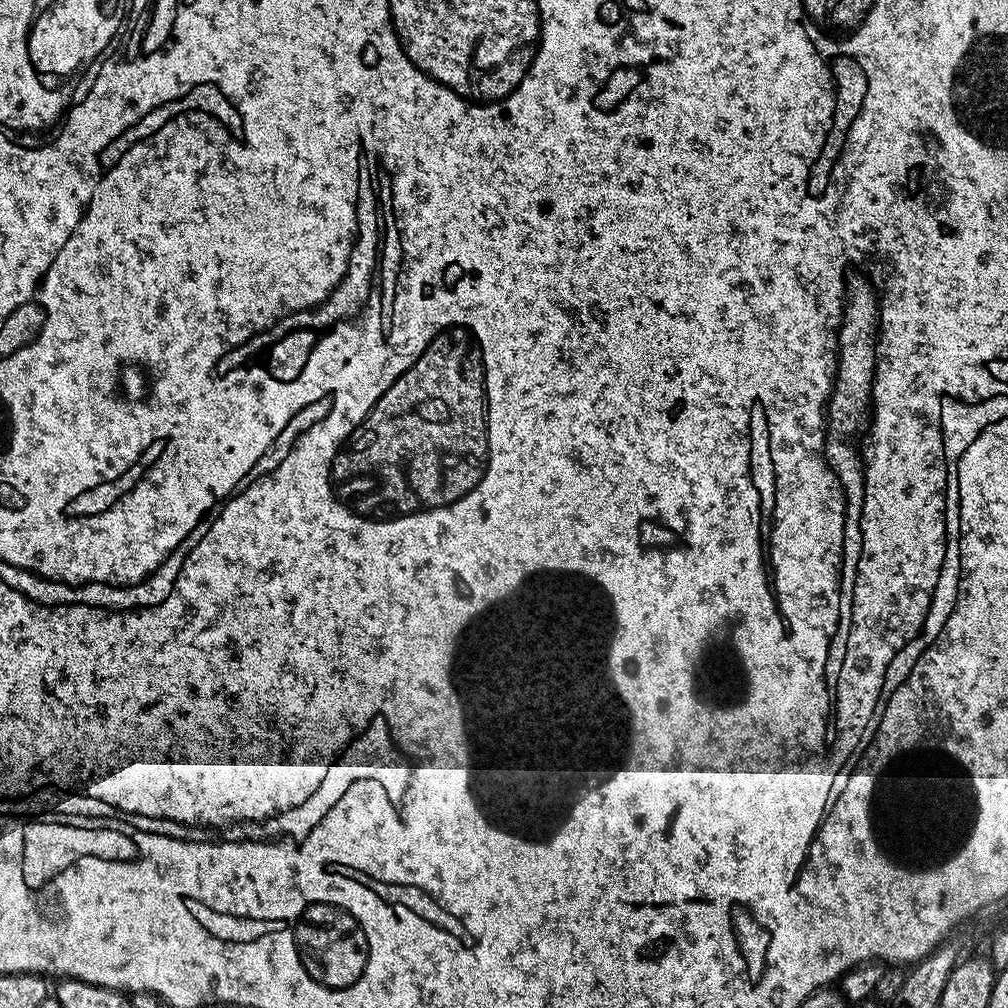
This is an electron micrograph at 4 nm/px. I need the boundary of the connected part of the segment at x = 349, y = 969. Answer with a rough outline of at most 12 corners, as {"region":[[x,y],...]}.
{"region":[[342,908],[298,914],[296,965],[311,985],[368,976],[370,944]]}

